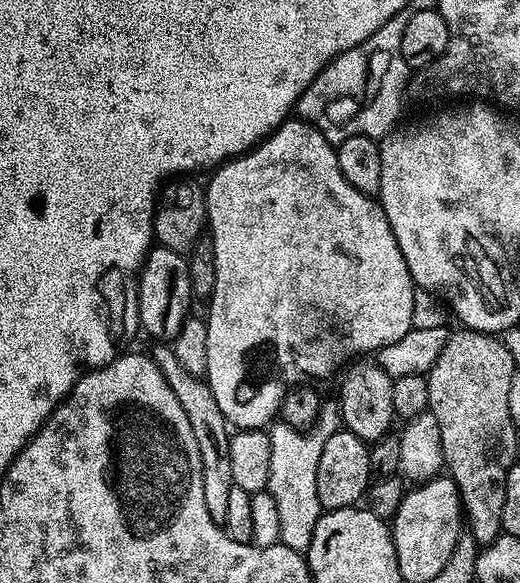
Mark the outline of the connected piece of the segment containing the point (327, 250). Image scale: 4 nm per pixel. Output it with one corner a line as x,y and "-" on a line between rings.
284,120
267,139
256,144
251,151
220,164
210,176
211,181
205,184
206,227
209,234
211,232
211,252
215,255
215,285
211,288
211,305
205,314
208,332
208,366
205,379
213,390
213,398
217,398
217,406
221,406
221,414
227,419
228,425
239,430
262,429
280,415
283,399
289,391
286,376
291,376
294,372
299,376
305,375
314,360
317,375
331,376
338,370
339,364
348,363
346,360
354,352
375,354
379,349
389,346
389,342
405,338
405,334
412,329
417,285
409,274
409,266
405,266
401,246
397,246
397,238
382,207
372,197
361,194
361,190
345,182
345,174
341,174
341,166
337,166
335,148
306,120

